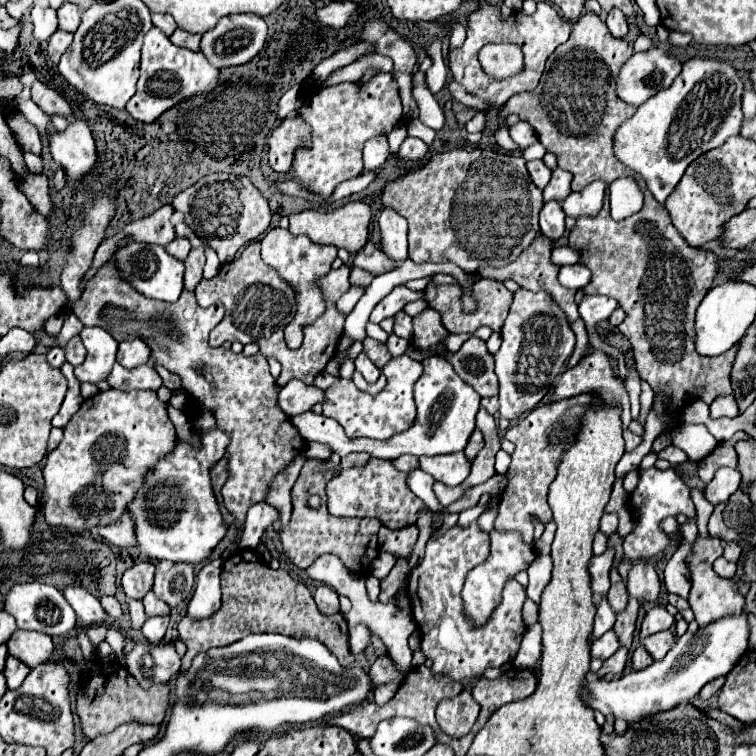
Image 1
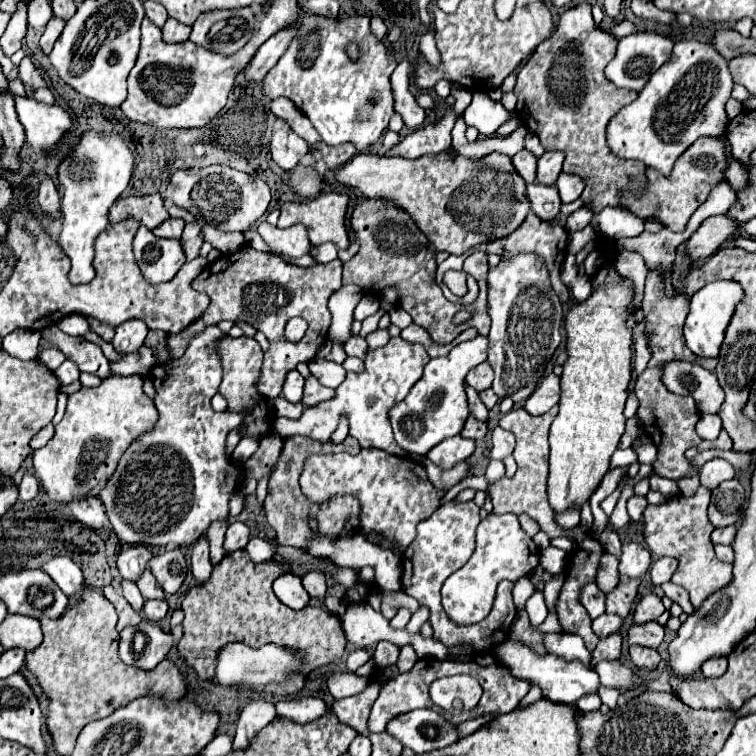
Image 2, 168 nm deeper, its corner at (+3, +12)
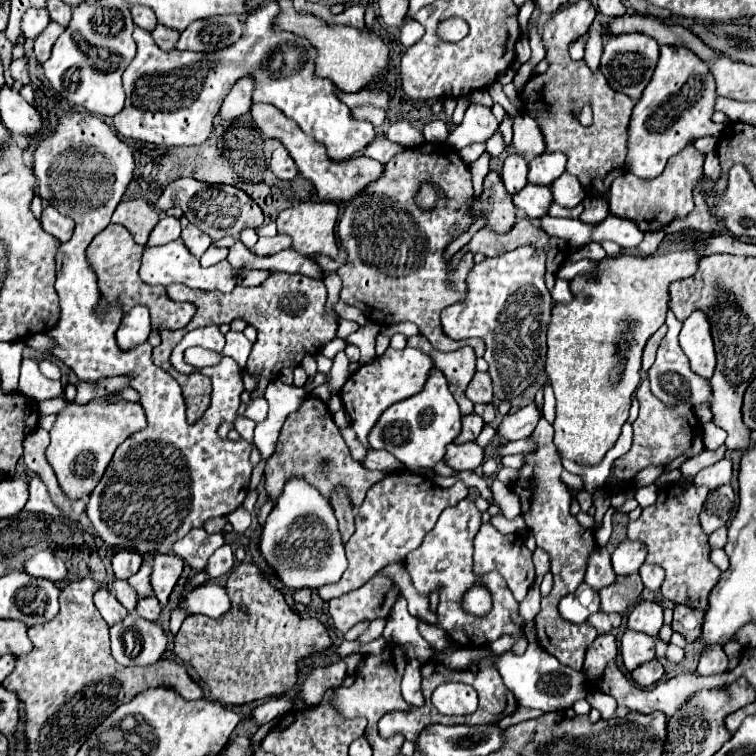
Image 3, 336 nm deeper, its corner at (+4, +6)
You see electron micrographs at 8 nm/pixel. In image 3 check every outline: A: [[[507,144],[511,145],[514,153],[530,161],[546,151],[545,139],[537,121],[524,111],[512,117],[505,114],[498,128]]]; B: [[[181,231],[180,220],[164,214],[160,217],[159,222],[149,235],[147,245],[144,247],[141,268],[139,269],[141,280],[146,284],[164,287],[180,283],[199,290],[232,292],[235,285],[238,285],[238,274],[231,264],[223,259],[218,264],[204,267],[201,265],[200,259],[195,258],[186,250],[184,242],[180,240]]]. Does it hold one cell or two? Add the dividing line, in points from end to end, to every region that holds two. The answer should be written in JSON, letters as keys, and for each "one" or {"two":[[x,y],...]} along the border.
{"A":{"two":[[513,117],[511,141],[509,144]]},"B":{"two":[[179,239],[173,239],[159,245],[147,245]]}}

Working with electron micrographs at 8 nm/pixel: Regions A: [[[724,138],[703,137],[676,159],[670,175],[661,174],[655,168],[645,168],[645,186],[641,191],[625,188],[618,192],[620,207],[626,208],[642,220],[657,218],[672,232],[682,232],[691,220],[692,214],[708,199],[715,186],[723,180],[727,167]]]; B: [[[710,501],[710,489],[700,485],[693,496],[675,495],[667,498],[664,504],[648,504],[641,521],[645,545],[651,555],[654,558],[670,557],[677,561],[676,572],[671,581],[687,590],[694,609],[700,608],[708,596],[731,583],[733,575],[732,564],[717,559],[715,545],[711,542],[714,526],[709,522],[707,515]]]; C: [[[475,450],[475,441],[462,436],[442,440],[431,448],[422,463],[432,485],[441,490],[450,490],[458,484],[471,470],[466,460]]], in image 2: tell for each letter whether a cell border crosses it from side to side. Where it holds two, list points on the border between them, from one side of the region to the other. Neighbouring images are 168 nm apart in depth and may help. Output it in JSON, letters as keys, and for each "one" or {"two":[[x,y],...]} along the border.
{"A":"one","B":"one","C":{"two":[[424,457],[429,458],[439,467],[443,468],[449,468],[455,463],[465,461]]}}

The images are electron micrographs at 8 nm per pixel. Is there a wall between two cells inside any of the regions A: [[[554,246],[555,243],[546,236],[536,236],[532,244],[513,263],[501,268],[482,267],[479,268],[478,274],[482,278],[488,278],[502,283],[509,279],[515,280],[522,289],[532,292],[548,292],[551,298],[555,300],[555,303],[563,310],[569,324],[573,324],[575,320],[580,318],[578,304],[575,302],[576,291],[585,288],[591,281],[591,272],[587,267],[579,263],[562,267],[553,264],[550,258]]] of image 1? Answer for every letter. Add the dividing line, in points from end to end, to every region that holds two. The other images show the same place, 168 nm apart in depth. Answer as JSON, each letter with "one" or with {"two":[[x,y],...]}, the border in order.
{"A":{"two":[[560,267],[556,274],[557,280],[575,291]]}}

